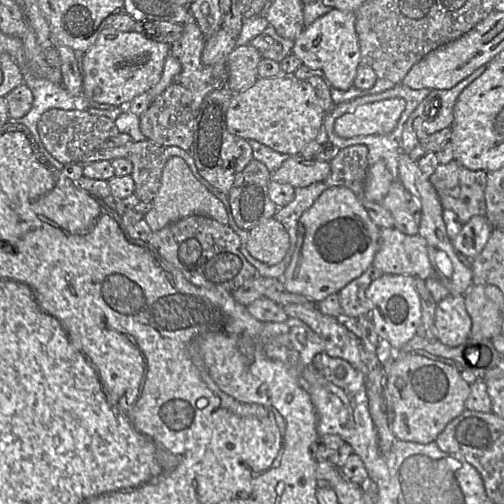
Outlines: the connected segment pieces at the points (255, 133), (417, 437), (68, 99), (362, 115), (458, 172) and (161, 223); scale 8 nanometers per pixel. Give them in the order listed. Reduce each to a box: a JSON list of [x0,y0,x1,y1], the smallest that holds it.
[[226,75,325,156],[386,353,470,444],[13,71,80,138],[333,98,406,138],[428,160,486,224],[144,157,234,232]]

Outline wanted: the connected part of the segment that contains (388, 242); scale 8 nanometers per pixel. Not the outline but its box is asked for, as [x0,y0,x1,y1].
[372,227,434,280]

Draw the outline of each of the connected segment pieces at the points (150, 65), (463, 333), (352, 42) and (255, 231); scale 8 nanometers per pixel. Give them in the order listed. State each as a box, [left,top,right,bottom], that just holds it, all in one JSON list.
[[79,29,170,106],[434,295,471,347],[292,9,361,90],[245,218,290,265]]

